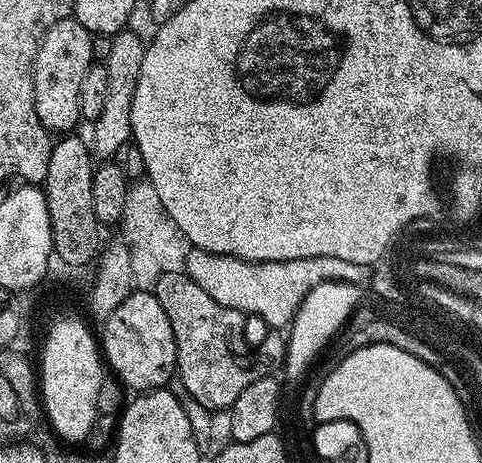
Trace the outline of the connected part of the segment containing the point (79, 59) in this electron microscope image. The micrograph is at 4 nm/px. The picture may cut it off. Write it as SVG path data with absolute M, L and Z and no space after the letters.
M69 17L50 25L40 39L40 48L32 62L32 88L34 89L34 109L38 113L38 121L50 133L72 133L77 130L76 123L81 122L78 109L78 85L82 85L82 77L86 77L86 69L94 62L92 55L93 32L85 27L79 18Z

